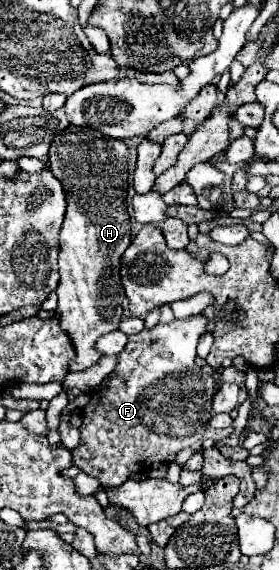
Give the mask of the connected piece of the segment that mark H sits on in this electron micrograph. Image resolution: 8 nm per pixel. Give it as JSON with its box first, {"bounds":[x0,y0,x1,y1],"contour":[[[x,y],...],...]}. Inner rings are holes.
{"bounds":[38,127,132,371],"contour":[[[66,127],[56,135],[52,141],[52,147],[48,151],[48,169],[56,179],[60,179],[64,193],[66,193],[66,215],[64,223],[60,229],[60,255],[58,255],[58,265],[60,265],[60,283],[58,283],[58,307],[56,311],[38,311],[40,319],[58,319],[60,327],[68,333],[72,339],[76,357],[68,365],[68,371],[84,371],[92,365],[96,365],[102,357],[102,353],[96,349],[96,341],[110,333],[116,331],[120,321],[122,321],[122,305],[126,295],[120,283],[120,257],[126,251],[126,247],[132,241],[130,235],[130,217],[126,211],[126,191],[128,191],[128,149],[124,141],[112,139],[102,135],[100,131],[92,131],[90,127]]]}

